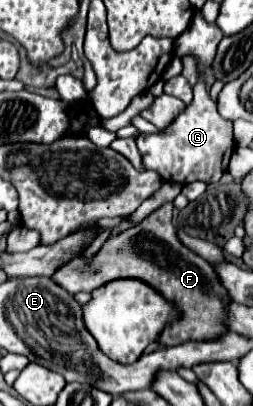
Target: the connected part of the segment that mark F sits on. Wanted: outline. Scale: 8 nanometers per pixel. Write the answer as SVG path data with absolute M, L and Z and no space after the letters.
M165 204L163 208L149 214L133 230L125 230L123 234L109 238L109 242L105 242L97 252L97 258L93 258L91 266L87 266L83 262L83 256L79 256L61 266L53 274L53 280L67 292L77 294L81 290L97 290L117 278L137 278L153 286L161 296L165 296L165 300L173 302L181 312L181 318L169 322L169 326L165 326L165 330L161 332L159 340L163 344L175 346L177 342L187 340L215 340L219 334L227 330L223 326L223 308L231 302L231 298L229 294L225 294L225 288L221 286L209 262L179 242L171 218L173 204Z

